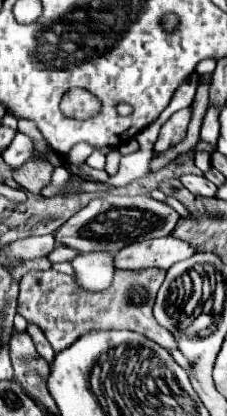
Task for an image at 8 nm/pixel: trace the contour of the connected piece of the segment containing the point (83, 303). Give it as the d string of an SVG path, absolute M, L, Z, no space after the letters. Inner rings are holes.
M141 269L141 271L117 271L109 289L105 291L85 291L81 289L69 275L49 271L29 271L21 279L19 291L19 307L17 311L29 321L41 327L51 347L57 351L69 347L79 339L81 333L89 333L93 329L113 331L113 329L129 329L145 335L147 339L159 343L165 349L175 349L173 335L163 329L153 317L153 303L159 291L159 285L165 279L163 269Z

